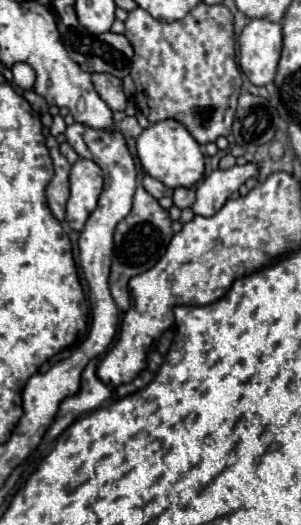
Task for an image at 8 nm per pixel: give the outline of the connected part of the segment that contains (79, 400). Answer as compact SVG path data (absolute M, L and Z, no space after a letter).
M92 360L88 362L88 366L84 368L82 372L82 384L80 384L80 392L76 396L70 396L62 402L60 406L60 412L52 424L52 428L48 430L48 434L44 436L44 442L40 446L40 450L52 440L56 438L62 430L66 430L74 420L82 418L84 414L100 408L110 396L112 396L112 390L98 378L96 374L96 366L98 366L98 360Z

